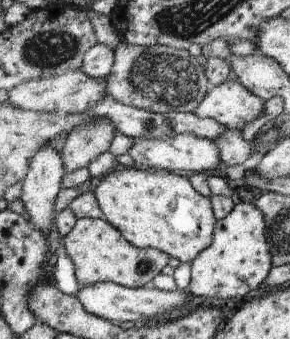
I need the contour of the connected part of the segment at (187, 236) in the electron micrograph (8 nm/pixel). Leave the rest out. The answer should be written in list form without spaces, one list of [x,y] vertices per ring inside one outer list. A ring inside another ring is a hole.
[[[118,166],[97,179],[94,185],[92,192],[104,219],[136,247],[156,248],[184,263],[192,261],[202,250],[211,245],[214,226],[218,219],[214,215],[211,199],[198,194],[188,177],[156,168]]]

